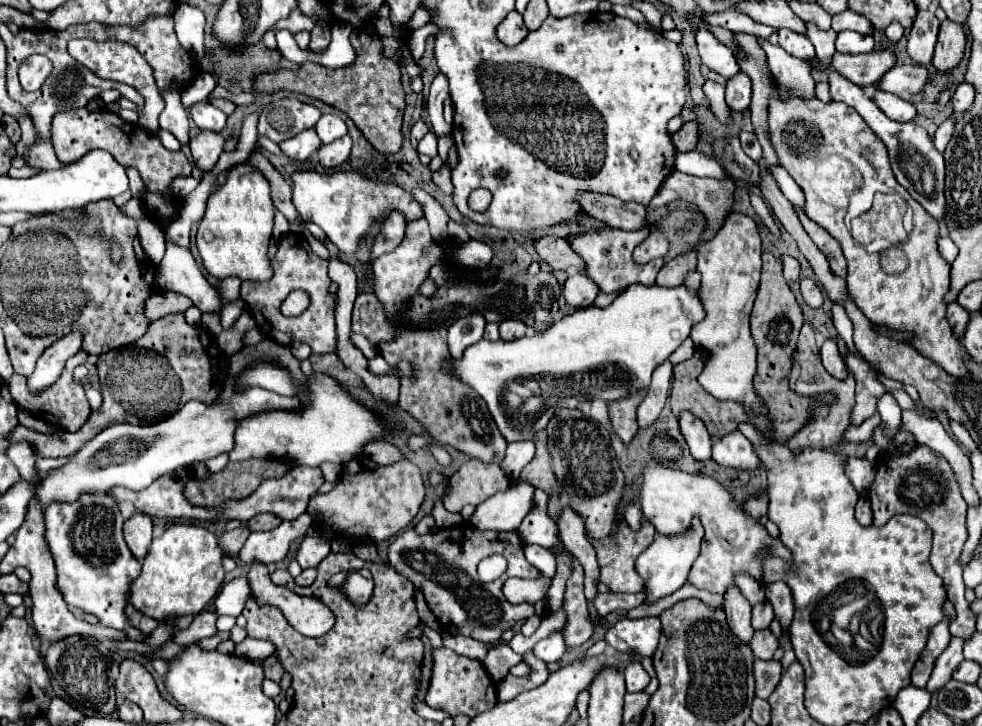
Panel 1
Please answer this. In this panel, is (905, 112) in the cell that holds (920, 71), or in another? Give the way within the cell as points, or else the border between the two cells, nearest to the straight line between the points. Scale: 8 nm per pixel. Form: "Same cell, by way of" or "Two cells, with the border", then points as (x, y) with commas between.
Two cells, with the border (876, 88), (895, 94), (896, 96), (899, 96), (903, 99), (909, 99)

